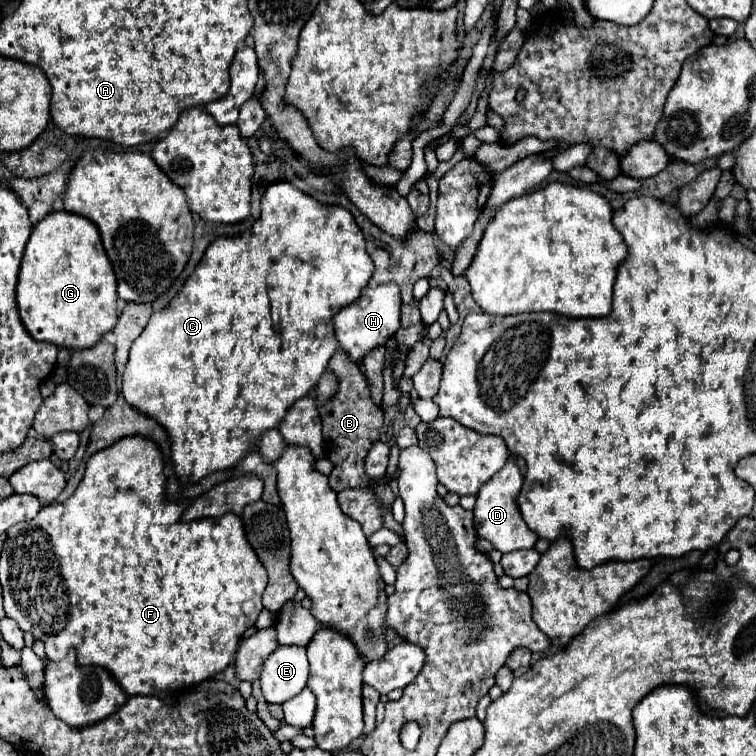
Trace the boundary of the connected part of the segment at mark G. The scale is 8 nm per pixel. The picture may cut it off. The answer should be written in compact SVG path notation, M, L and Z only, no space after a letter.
M53 211L33 227L18 274L17 309L31 337L67 349L93 347L115 327L117 278L89 219Z

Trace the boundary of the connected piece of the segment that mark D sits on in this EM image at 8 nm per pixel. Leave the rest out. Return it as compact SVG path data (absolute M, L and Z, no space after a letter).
M509 455L505 467L499 473L495 473L493 479L489 479L477 493L477 505L473 509L477 535L491 541L495 549L501 553L511 553L517 549L531 549L537 541L537 535L527 527L527 523L523 521L519 513L517 497L521 493L521 485L523 485L523 477L517 467L517 457Z

